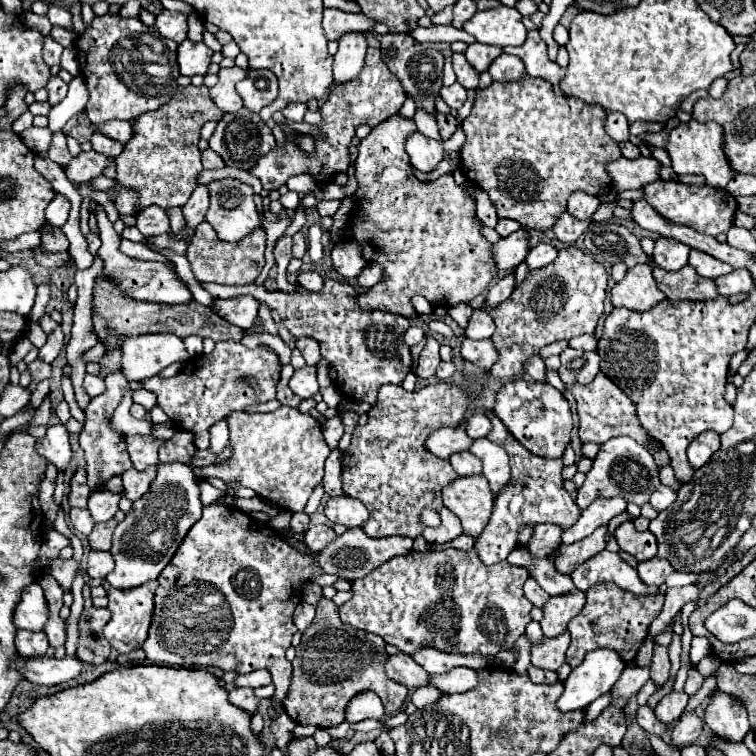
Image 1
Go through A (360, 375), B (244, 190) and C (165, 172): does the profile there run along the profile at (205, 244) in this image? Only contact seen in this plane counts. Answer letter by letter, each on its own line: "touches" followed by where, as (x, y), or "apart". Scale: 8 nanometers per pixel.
A: touches (227, 284)
B: touches (226, 240)
C: apart

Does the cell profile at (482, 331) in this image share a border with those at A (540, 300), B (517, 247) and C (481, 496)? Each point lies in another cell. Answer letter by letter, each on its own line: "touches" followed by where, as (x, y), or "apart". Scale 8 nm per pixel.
A: touches (492, 319)
B: apart
C: apart

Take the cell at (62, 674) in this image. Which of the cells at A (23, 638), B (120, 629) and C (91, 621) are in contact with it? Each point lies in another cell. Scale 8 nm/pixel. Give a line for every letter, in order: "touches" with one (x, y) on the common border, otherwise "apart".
A: touches (34, 656)
B: apart
C: touches (79, 659)

